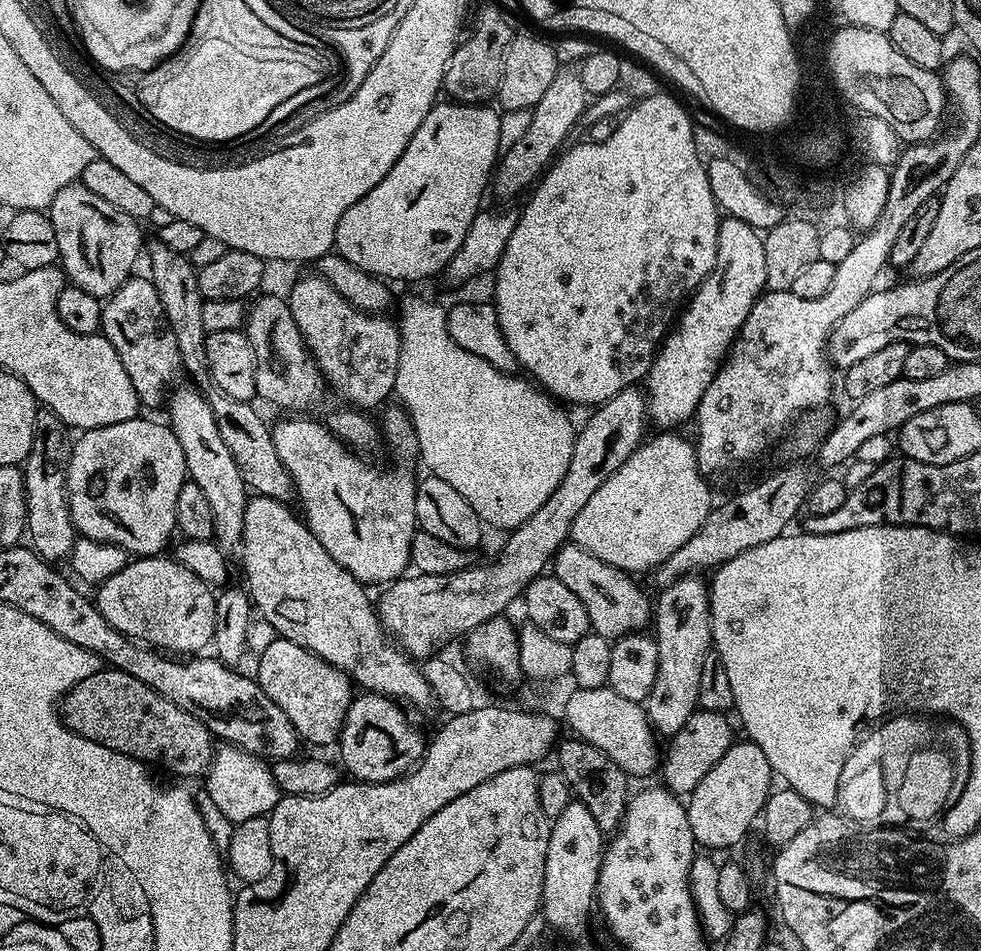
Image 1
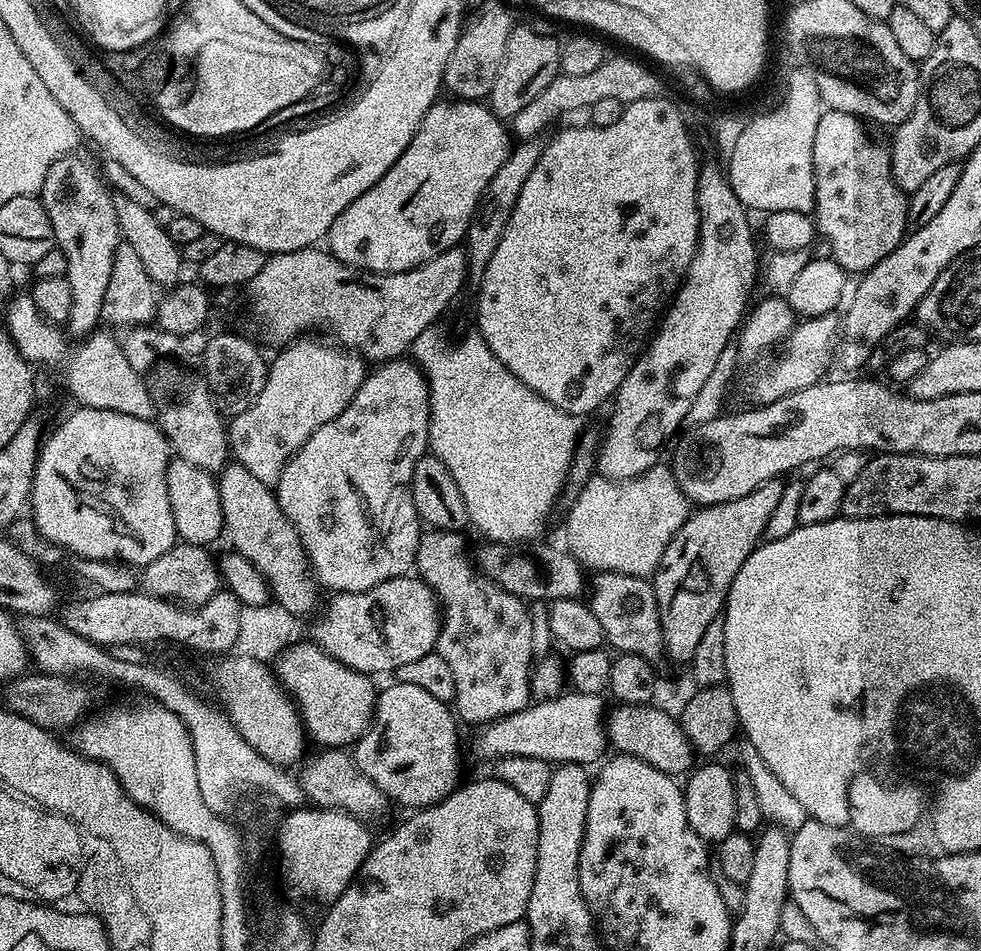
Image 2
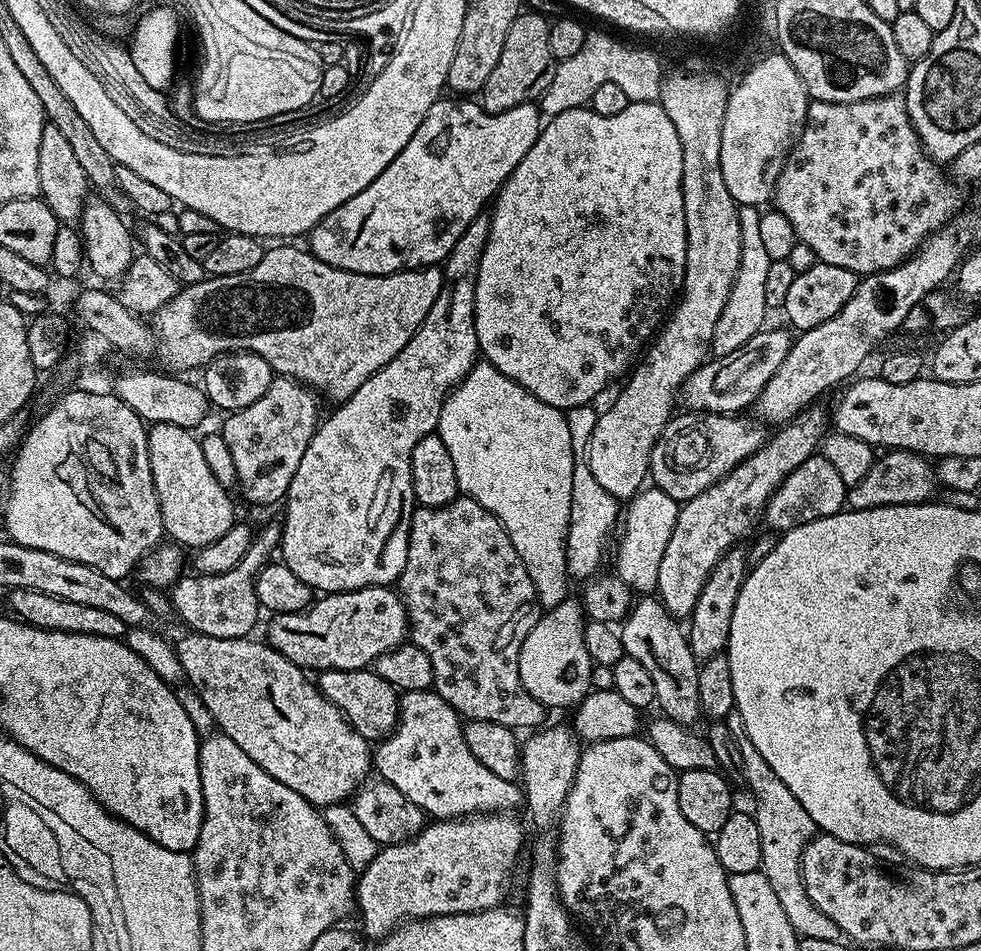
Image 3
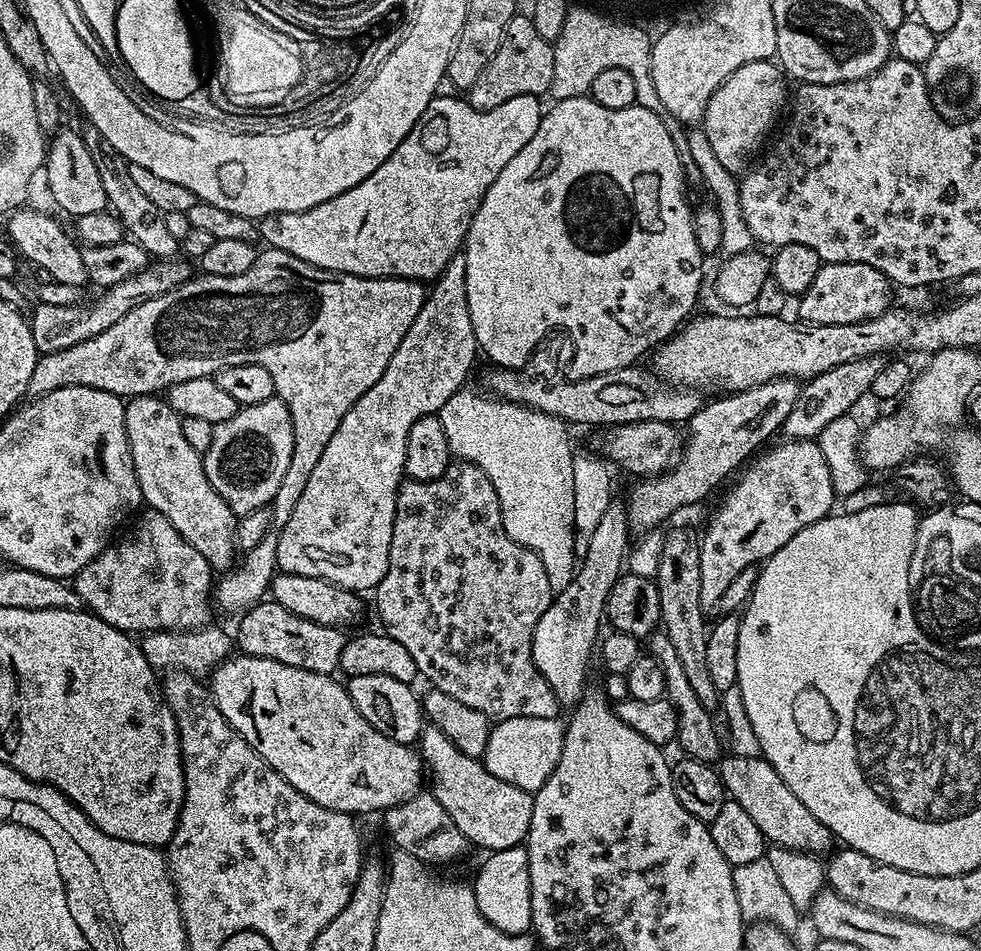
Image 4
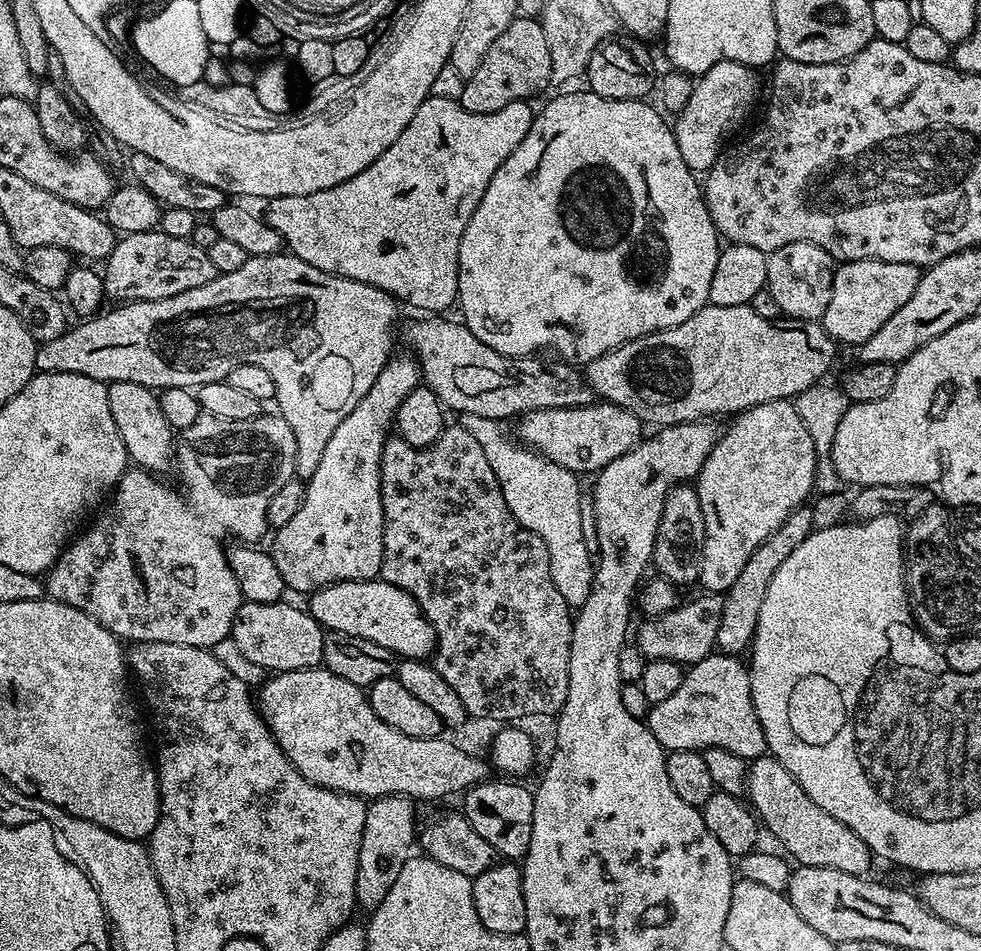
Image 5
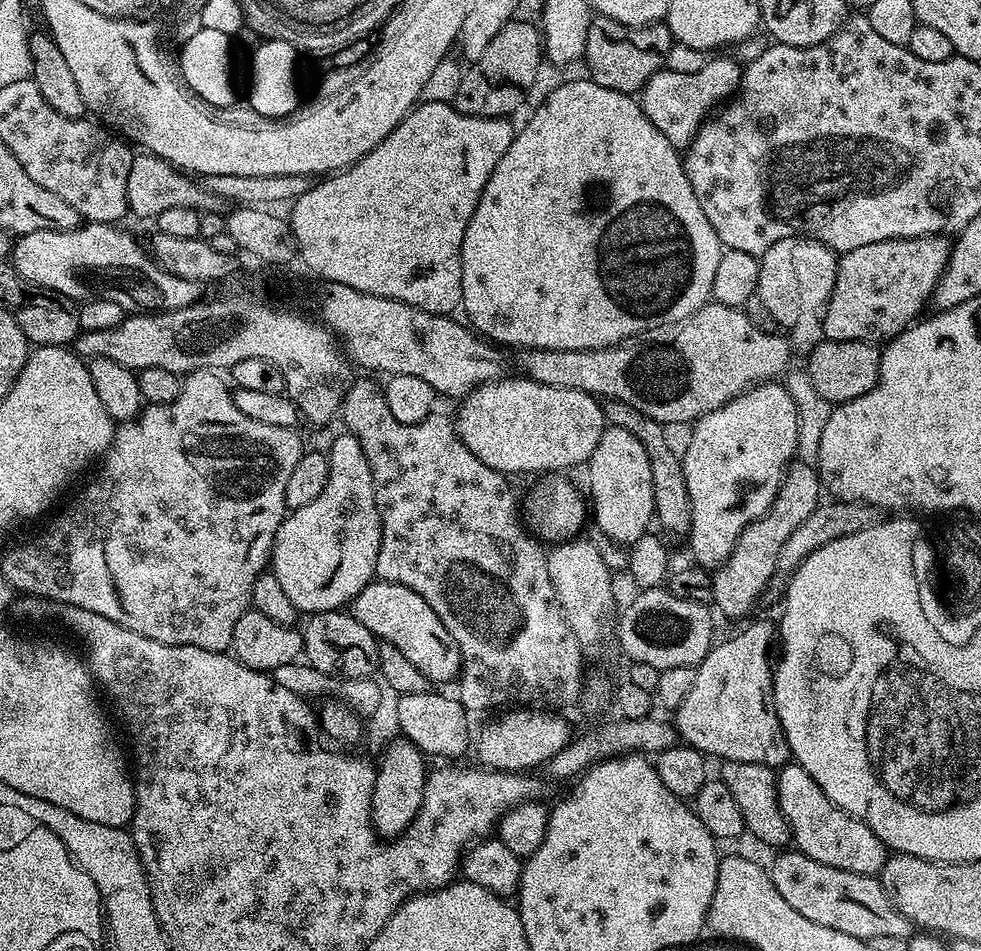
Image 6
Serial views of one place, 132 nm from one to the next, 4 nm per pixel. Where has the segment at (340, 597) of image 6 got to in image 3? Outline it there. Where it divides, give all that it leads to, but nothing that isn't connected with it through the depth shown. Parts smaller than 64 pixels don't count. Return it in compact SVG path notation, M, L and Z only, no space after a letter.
M484 214L476 216L470 222L470 226L466 226L466 230L462 230L462 238L458 238L458 242L454 242L454 250L450 250L448 259L443 261L444 285L442 290L438 294L438 298L434 298L434 306L430 306L430 314L426 314L426 318L414 334L414 338L410 338L410 342L406 342L406 346L402 346L398 355L390 362L386 362L386 366L382 366L382 370L378 370L370 379L362 382L362 386L354 392L350 399L333 407L336 409L329 416L327 413L326 419L313 434L310 446L306 446L306 454L302 454L302 462L298 462L298 470L288 487L286 500L288 509L284 512L284 520L282 519L282 535L278 552L279 555L284 555L281 556L283 564L290 570L294 570L294 574L298 574L298 578L302 578L302 582L306 582L317 593L327 594L329 592L349 592L359 588L379 588L395 585L399 581L402 570L406 566L406 550L408 549L412 513L417 507L416 495L412 489L412 471L410 470L412 448L423 436L433 435L437 431L444 397L464 379L464 375L478 362L480 343L476 337L476 319L472 303L474 302L474 290L478 278L478 266L482 262L482 250L486 246L486 238L489 234L490 219Z

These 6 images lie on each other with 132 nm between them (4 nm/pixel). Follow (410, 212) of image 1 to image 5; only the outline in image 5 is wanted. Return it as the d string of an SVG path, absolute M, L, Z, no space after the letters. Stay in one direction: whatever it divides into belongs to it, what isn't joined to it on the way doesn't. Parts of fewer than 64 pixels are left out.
M433 94L428 96L418 106L418 111L414 118L410 118L410 126L398 134L398 139L394 141L394 146L386 150L362 174L354 174L346 182L338 186L330 186L330 190L318 190L309 196L279 196L267 201L263 205L262 215L264 220L278 234L282 234L287 251L291 255L302 258L302 262L310 262L310 266L318 266L318 270L329 272L342 278L350 278L354 282L366 282L378 290L388 292L396 297L401 305L409 304L412 308L421 308L424 314L444 314L448 307L455 305L458 300L458 246L462 242L462 234L474 218L474 210L478 210L478 202L482 202L482 194L486 194L486 186L490 186L490 178L498 174L498 166L518 150L518 142L526 138L526 130L530 130L534 115L533 105L527 100L515 100L510 102L510 106L502 106L502 110L494 110L494 114L474 114L460 105L459 99L448 96Z

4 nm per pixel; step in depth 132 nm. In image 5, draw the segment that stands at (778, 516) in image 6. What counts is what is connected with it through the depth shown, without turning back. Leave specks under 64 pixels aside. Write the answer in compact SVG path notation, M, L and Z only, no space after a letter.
M808 506L795 508L783 526L773 536L766 538L766 542L762 542L762 546L758 546L754 554L750 554L750 562L742 566L742 574L738 574L735 582L728 587L723 597L724 605L715 645L721 653L740 656L749 651L751 642L756 637L758 614L762 614L762 602L766 602L766 590L770 590L770 582L778 566L782 566L782 562L786 562L786 558L790 558L790 554L794 554L794 550L802 546L802 542L806 542L806 538L814 530L810 509Z

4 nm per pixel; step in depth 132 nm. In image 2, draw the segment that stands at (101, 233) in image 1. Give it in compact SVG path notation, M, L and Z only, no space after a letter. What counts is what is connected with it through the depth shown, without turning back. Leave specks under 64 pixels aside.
M80 154L63 156L46 170L46 182L42 182L38 193L50 218L50 226L54 226L56 247L66 254L66 275L74 294L66 328L76 338L87 337L97 331L101 323L102 302L106 298L106 286L110 286L114 254L122 243L118 218L114 214L113 193L97 173L96 176Z

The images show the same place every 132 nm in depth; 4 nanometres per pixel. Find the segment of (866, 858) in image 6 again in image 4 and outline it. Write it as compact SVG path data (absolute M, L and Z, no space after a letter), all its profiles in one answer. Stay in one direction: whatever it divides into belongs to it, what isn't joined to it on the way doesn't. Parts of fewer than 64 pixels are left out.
M724 754L718 761L718 771L725 793L731 800L738 802L746 814L750 814L750 819L758 826L758 830L762 830L769 845L811 854L828 854L833 851L834 837L831 830L822 826L822 822L818 822L818 818L806 810L802 798L798 798L798 794L794 794L794 790L782 782L778 770L774 770L774 766L770 766L770 762L763 756Z

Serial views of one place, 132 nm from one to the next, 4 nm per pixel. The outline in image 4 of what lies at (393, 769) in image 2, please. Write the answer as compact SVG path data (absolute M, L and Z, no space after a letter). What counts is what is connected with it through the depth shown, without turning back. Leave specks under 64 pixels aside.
M428 726L420 733L418 751L430 773L431 794L450 814L451 821L465 835L469 845L476 847L477 844L493 853L510 850L527 841L533 793L502 778L494 778L477 757L462 754L462 750L458 750L458 746L454 746L454 742L437 728Z

